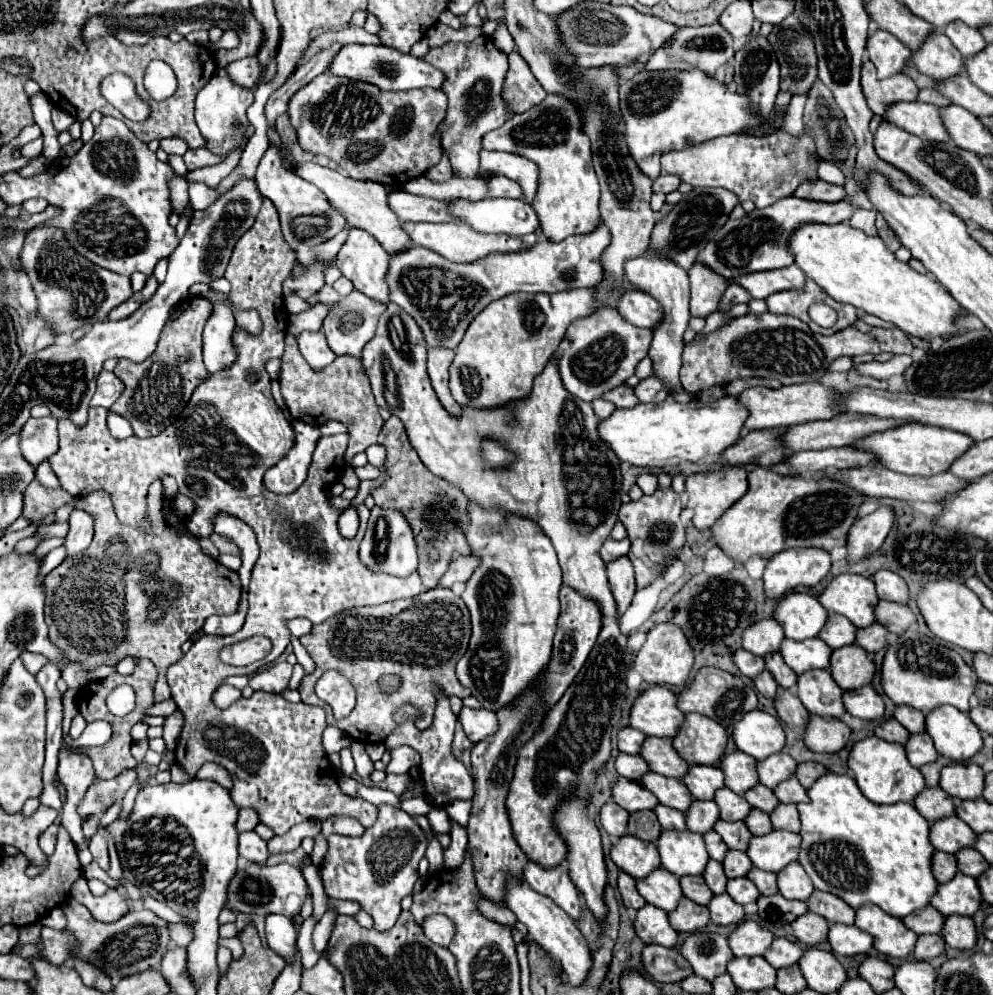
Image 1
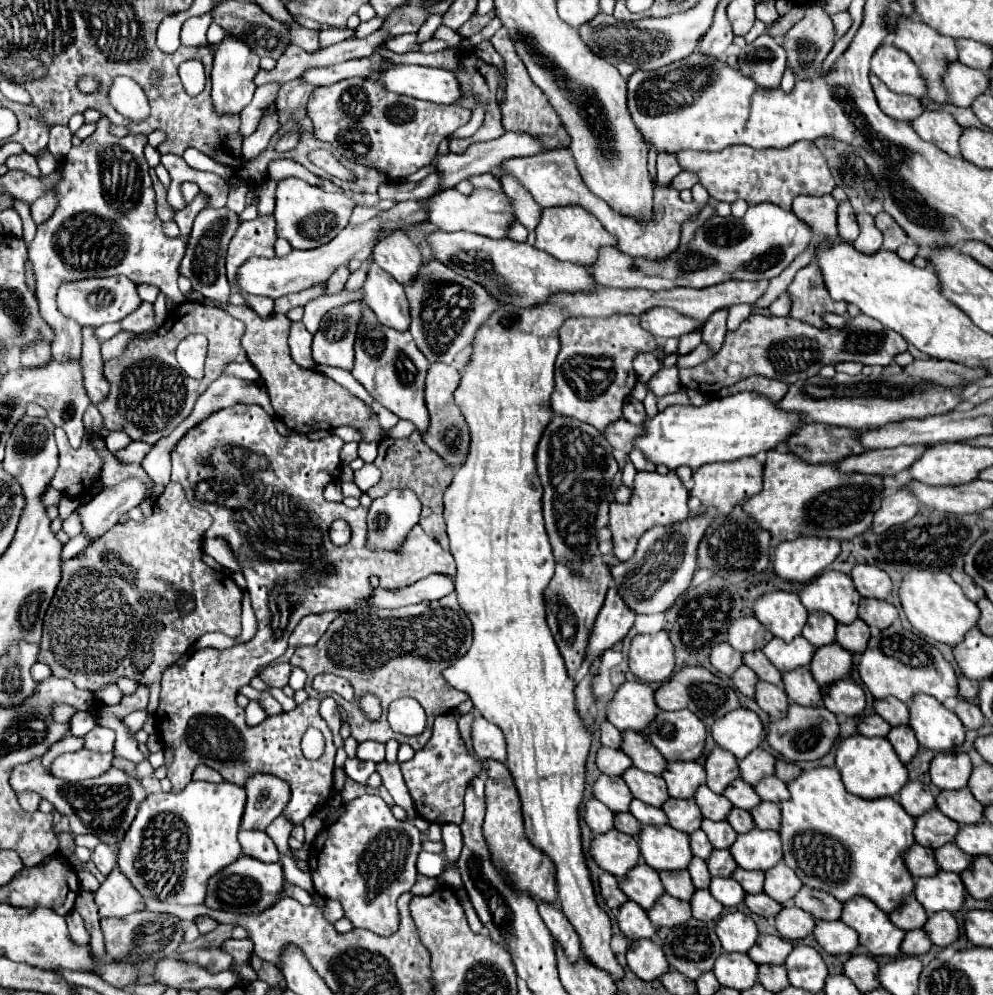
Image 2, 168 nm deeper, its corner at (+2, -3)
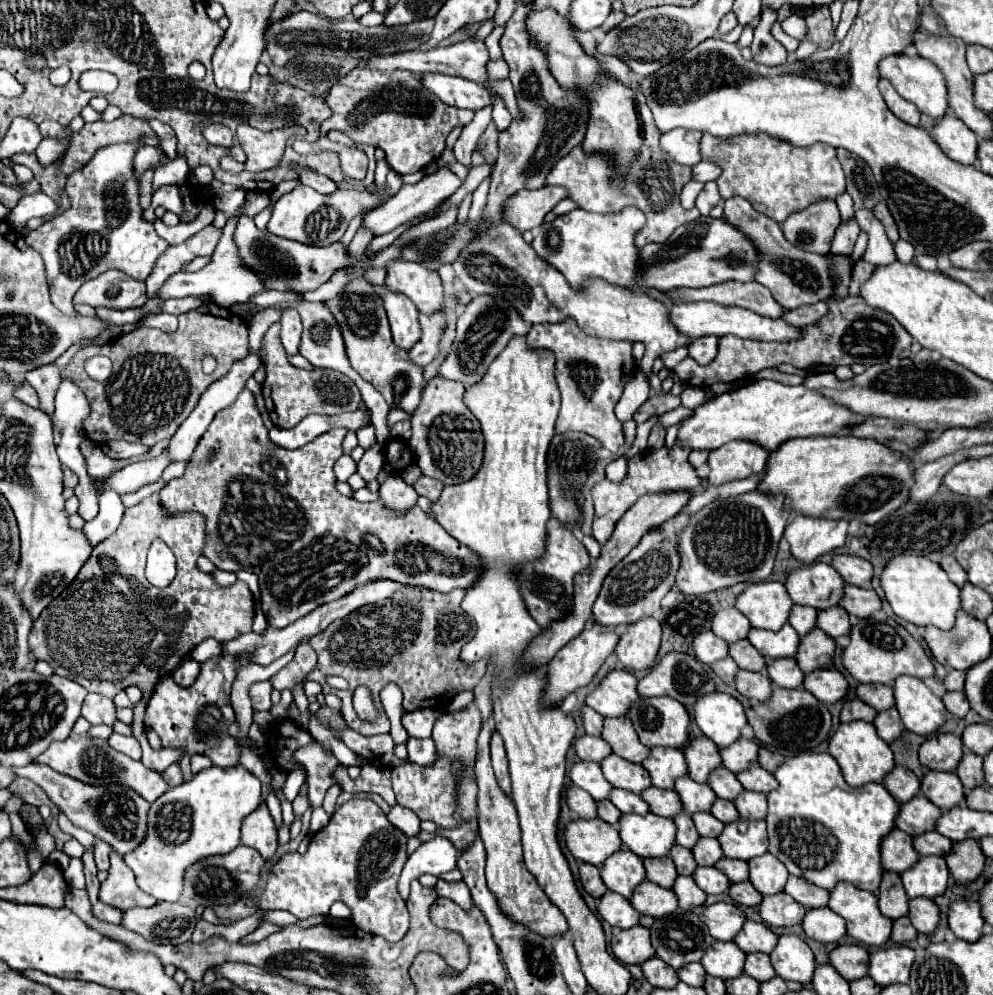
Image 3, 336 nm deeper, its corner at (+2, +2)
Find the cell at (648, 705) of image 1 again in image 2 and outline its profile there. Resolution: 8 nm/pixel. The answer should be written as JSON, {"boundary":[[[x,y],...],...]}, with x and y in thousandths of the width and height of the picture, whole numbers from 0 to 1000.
{"boundary":[[[626,686],[618,703],[610,709],[610,721],[622,735],[649,735],[651,727],[659,723],[663,711],[659,707],[659,694],[651,686]]]}

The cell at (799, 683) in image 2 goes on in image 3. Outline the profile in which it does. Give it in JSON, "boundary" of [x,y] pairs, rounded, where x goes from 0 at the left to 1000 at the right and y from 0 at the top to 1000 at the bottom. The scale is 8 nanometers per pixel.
{"boundary":[[[781,661],[773,665],[773,677],[777,685],[785,691],[808,691],[810,675],[806,673],[804,665],[800,661]]]}

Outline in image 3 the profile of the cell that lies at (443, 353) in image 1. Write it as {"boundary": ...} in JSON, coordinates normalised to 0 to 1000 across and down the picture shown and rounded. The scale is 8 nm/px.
{"boundary":[[[439,376],[433,380],[425,392],[425,404],[415,416],[415,440],[413,450],[417,452],[419,466],[425,476],[441,480],[447,486],[461,486],[475,480],[483,466],[487,454],[487,440],[481,422],[465,404],[467,398],[465,384],[457,384]]]}

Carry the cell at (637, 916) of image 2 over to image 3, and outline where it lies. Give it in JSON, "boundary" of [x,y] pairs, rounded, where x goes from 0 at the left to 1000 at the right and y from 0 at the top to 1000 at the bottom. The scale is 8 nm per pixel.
{"boundary":[[[610,896],[602,909],[604,921],[618,933],[638,933],[645,929],[645,919],[634,911],[632,903],[626,903],[624,898]]]}

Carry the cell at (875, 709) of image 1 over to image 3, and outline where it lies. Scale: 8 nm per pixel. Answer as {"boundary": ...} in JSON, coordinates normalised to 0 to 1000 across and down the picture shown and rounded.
{"boundary":[[[820,673],[812,677],[810,691],[830,708],[840,708],[854,697],[854,685],[844,673]]]}

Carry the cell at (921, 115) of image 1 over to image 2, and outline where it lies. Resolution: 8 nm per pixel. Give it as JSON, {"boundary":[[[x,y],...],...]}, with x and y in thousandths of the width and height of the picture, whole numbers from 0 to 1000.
{"boundary":[[[931,112],[916,126],[931,142],[941,144],[945,150],[949,150],[957,158],[967,158],[965,140],[967,140],[971,130],[961,122],[961,118],[957,114],[953,114],[953,112]]]}

